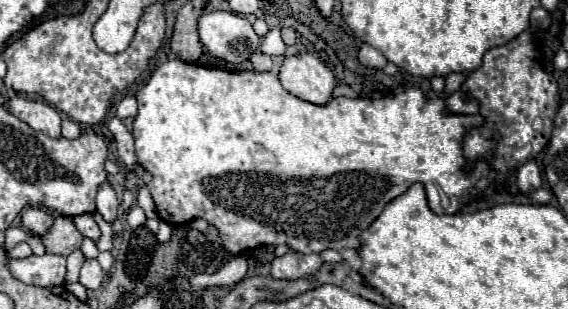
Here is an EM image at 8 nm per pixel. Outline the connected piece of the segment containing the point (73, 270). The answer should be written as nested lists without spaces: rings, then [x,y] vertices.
[[[75,251],[67,257],[67,281],[65,285],[69,283],[75,283],[79,279],[79,269],[81,269],[81,251]]]

